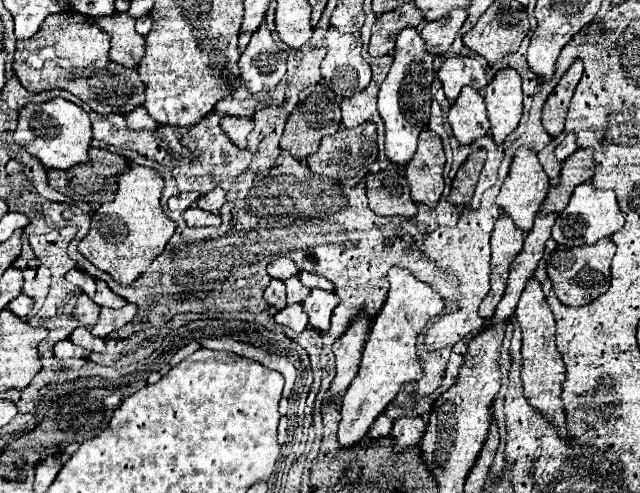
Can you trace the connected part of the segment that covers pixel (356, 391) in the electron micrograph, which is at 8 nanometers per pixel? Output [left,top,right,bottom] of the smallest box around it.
[338,267,446,447]

